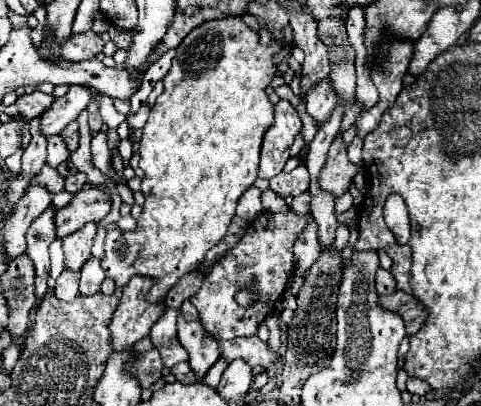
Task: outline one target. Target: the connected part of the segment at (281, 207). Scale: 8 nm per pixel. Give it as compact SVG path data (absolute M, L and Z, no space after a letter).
M269 189L261 193L261 201L263 201L263 209L271 211L271 213L279 213L279 211L289 211L285 199L275 197L275 193L271 193Z

